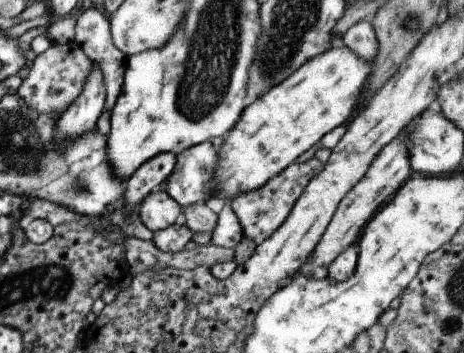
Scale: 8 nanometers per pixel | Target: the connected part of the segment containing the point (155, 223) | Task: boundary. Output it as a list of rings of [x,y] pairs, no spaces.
[[[154,189],[139,204],[139,217],[152,232],[182,221],[183,207],[164,190]]]

